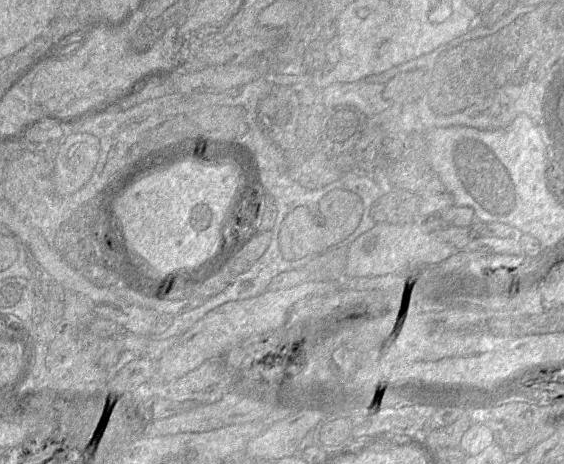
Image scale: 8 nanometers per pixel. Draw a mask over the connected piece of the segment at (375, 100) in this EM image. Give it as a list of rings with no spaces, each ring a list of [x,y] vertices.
[[[363,80],[338,82],[318,91],[318,100],[325,108],[350,105],[371,117],[395,104],[385,99],[382,91],[383,84]]]

